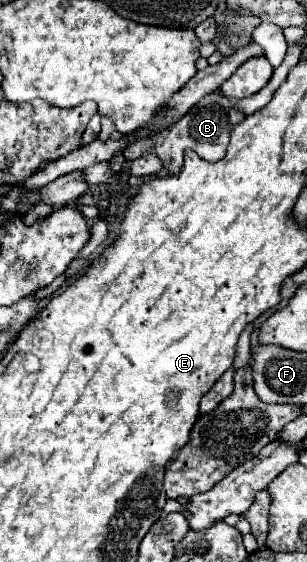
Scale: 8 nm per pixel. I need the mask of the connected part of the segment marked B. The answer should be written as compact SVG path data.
M215 104L215 106L193 106L181 120L179 124L171 126L165 132L159 132L151 138L139 140L131 146L127 146L123 150L123 158L127 162L133 162L137 158L141 158L143 154L155 154L161 158L165 170L169 174L179 174L179 170L183 168L183 152L185 150L193 150L197 152L203 160L219 160L225 156L225 148L229 144L229 136L233 132L233 128L245 118L243 112L239 112L237 108L229 106L229 104Z

